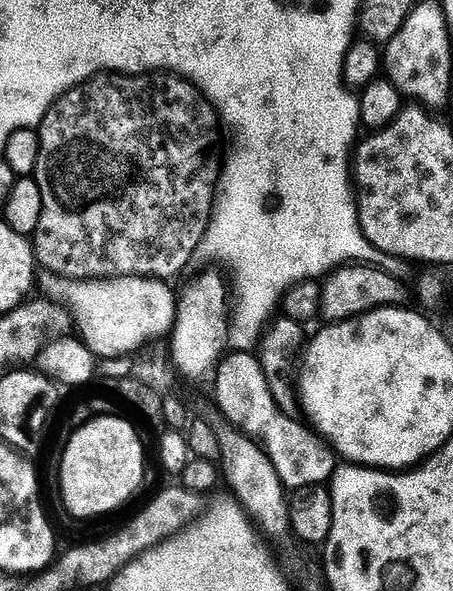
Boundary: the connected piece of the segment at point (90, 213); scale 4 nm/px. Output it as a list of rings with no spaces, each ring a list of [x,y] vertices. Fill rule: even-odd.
[[[157,71],[155,73],[137,73],[129,75],[126,73],[97,73],[89,81],[83,81],[76,85],[69,93],[64,93],[57,101],[52,104],[50,111],[45,115],[44,121],[38,127],[40,134],[40,150],[38,151],[38,167],[35,171],[38,187],[42,187],[42,219],[38,219],[38,227],[34,234],[34,252],[36,254],[36,263],[41,270],[53,273],[56,279],[66,281],[107,281],[113,277],[150,277],[157,281],[165,283],[171,282],[171,277],[176,277],[192,261],[192,256],[201,252],[204,244],[204,236],[212,222],[212,207],[216,204],[218,186],[222,180],[222,157],[220,161],[220,127],[222,128],[222,118],[216,112],[216,106],[192,84],[191,81],[185,81],[183,77],[177,77],[171,73]]]

